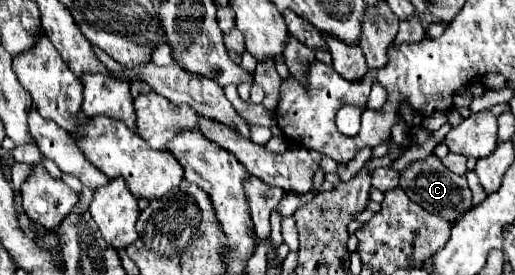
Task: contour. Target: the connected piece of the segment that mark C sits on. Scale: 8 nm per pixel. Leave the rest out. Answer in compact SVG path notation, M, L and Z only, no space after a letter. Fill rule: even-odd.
M429 156L425 160L411 162L405 170L401 170L399 188L405 188L405 194L415 204L423 206L427 212L443 216L449 222L453 222L457 216L463 216L471 208L471 190L467 186L465 176L457 176L449 172L437 156Z

